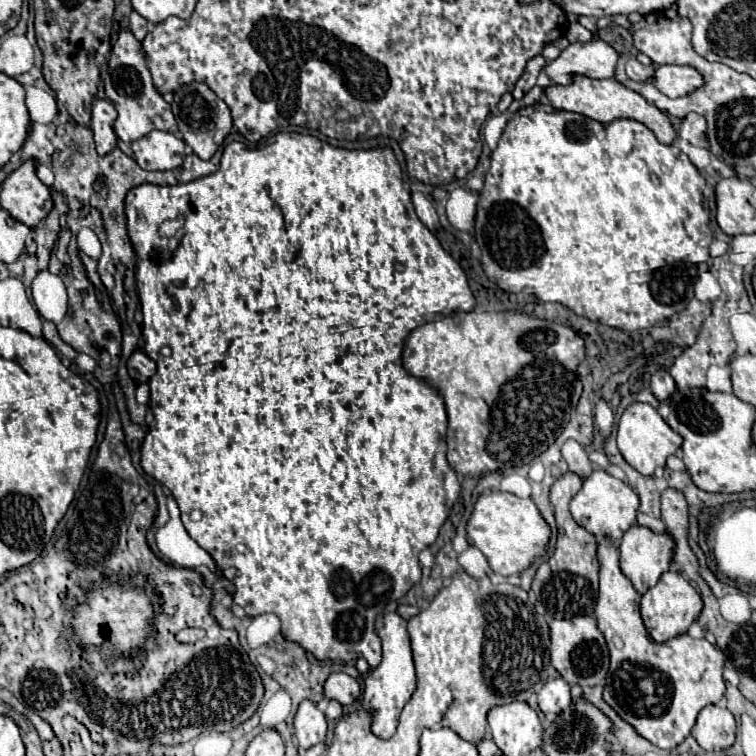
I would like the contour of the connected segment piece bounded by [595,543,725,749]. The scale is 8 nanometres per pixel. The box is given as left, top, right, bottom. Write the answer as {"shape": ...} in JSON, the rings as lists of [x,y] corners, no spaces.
{"shape":[[[599,543],[597,559],[601,571],[595,619],[605,635],[611,659],[603,699],[641,737],[661,749],[675,749],[691,733],[699,711],[721,701],[725,693],[725,655],[707,639],[691,639],[687,633],[667,643],[653,641],[639,615],[641,595],[619,571],[619,551]]]}

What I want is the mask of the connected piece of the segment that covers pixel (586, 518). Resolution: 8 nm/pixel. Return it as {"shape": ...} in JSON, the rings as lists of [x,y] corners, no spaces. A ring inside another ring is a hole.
{"shape":[[[595,469],[585,479],[581,491],[571,499],[573,519],[595,537],[609,537],[611,541],[619,541],[629,527],[637,525],[637,509],[639,509],[637,493],[627,483],[615,479],[603,469]]]}

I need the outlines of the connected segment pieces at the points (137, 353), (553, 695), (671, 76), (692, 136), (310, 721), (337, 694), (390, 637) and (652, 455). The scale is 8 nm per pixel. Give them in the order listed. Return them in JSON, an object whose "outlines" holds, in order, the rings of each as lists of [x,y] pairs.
{"outlines":[[[[135,349],[127,361],[127,371],[133,381],[145,383],[155,373],[155,361],[149,359],[143,349]]],[[[561,677],[551,679],[537,693],[537,699],[539,699],[539,709],[543,713],[561,713],[565,707],[571,705],[569,683]]],[[[661,65],[655,71],[655,87],[667,97],[683,97],[703,87],[703,75],[693,67]]],[[[687,115],[681,123],[681,129],[679,129],[679,135],[683,139],[687,139],[691,145],[699,145],[699,147],[705,147],[709,149],[709,141],[707,141],[707,121],[701,117],[701,115]]],[[[301,701],[295,713],[295,737],[301,749],[323,743],[327,737],[327,719],[313,701]]],[[[331,673],[325,683],[325,697],[335,699],[341,705],[353,705],[361,695],[357,679],[347,673]]],[[[387,613],[383,621],[385,625],[377,631],[381,637],[381,645],[383,645],[383,659],[379,667],[375,667],[365,679],[365,691],[361,697],[361,705],[363,709],[373,713],[371,731],[379,735],[381,739],[389,739],[397,729],[401,709],[405,707],[407,699],[415,691],[417,677],[415,677],[415,667],[413,667],[413,657],[411,657],[411,643],[407,635],[407,621],[399,613]]],[[[631,403],[625,407],[617,425],[617,447],[625,461],[641,475],[653,475],[655,467],[665,467],[665,459],[681,447],[681,437],[663,421],[659,411],[649,403]]]]}

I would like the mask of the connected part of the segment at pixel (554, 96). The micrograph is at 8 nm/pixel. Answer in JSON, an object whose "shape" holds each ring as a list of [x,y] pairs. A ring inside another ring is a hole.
{"shape":[[[573,75],[573,79],[571,79],[569,85],[557,85],[557,83],[553,83],[553,85],[545,87],[545,97],[549,99],[551,107],[555,107],[555,109],[573,111],[573,113],[591,117],[591,119],[595,119],[599,123],[611,123],[615,119],[633,119],[633,121],[639,121],[645,127],[649,127],[661,143],[673,143],[673,139],[677,135],[675,129],[673,129],[673,125],[671,125],[671,121],[669,121],[669,117],[663,111],[659,111],[655,105],[647,103],[643,95],[639,95],[633,89],[627,89],[617,79],[597,81],[597,79],[591,79],[591,77],[585,77],[585,75]]]}

